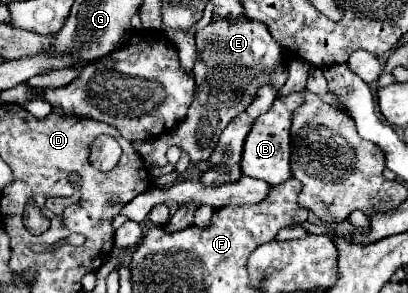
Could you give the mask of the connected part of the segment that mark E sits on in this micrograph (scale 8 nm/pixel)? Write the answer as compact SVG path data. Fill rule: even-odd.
M211 22L195 34L195 40L197 62L193 68L193 76L197 88L193 104L189 106L187 116L181 124L177 124L175 128L171 128L155 140L152 152L144 157L146 167L149 167L149 164L160 165L160 157L166 157L169 146L181 146L191 158L189 168L197 168L199 162L211 156L213 146L217 144L227 122L245 112L245 108L255 98L257 88L269 84L267 76L273 72L277 62L285 60L283 48L277 46L277 42L273 42L265 26L261 26L261 22ZM223 84L231 88L229 100L225 100L225 90L217 90Z

